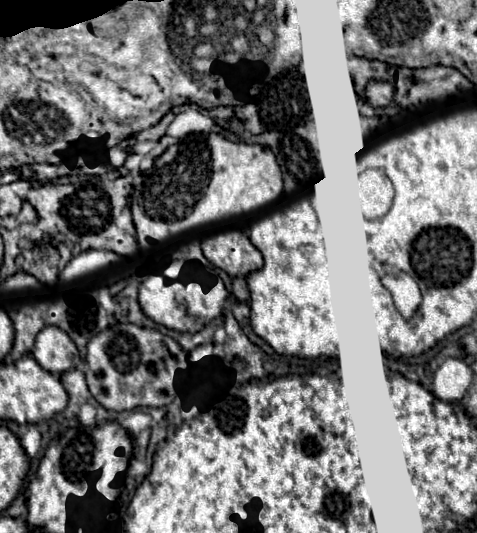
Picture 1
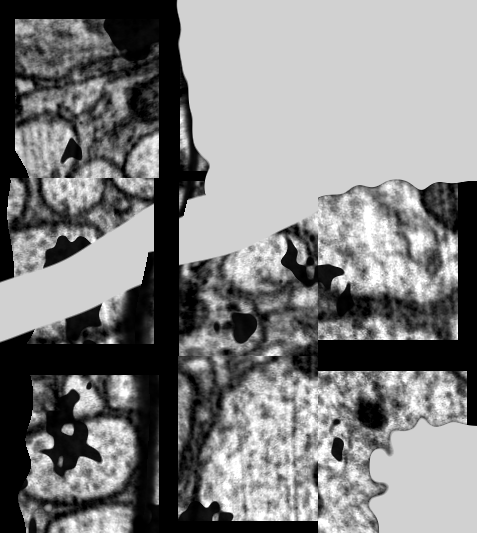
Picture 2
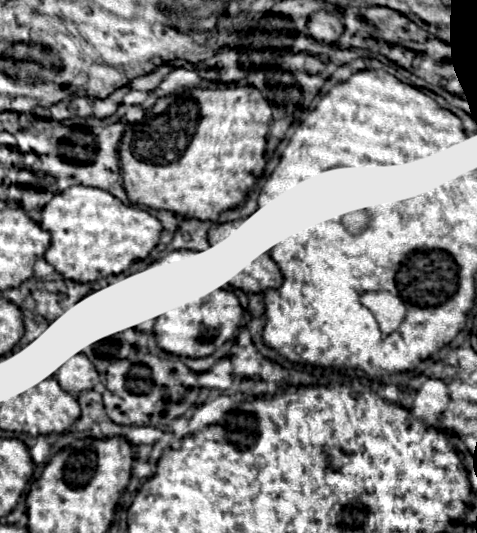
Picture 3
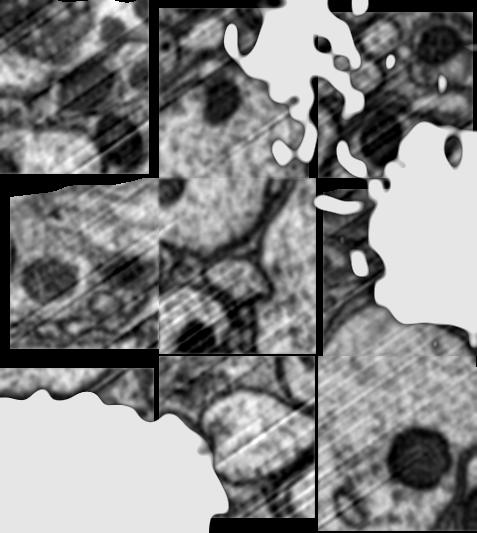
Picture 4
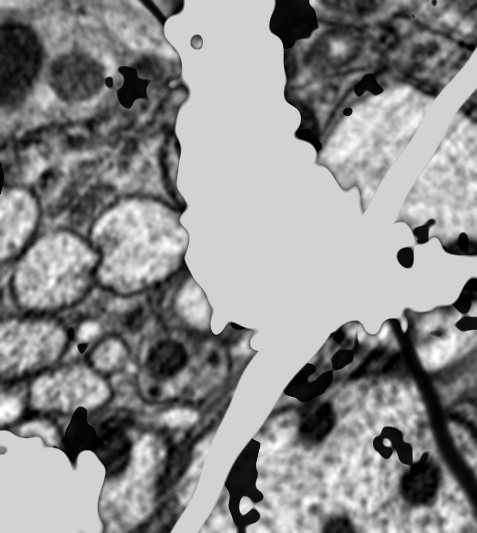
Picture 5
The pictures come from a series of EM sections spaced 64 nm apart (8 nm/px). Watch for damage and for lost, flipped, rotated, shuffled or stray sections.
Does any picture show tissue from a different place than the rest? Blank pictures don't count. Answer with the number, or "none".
none

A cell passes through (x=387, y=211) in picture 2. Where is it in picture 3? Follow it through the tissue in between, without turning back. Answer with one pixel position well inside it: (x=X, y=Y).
(x=432, y=224)

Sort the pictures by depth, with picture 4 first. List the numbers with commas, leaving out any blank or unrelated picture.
4, 5, 3, 1, 2

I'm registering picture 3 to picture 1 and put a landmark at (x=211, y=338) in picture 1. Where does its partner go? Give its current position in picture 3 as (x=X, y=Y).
(x=224, y=356)

